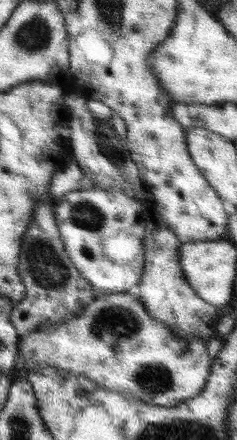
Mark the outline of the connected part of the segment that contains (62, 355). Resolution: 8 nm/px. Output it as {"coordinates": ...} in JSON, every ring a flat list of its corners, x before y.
{"coordinates":[[128,291,98,296,79,316,57,325,41,325,37,331,19,336,17,348,18,378,24,377,31,366,34,369,39,366,40,370,51,366,52,369,62,369,66,373,83,375,95,381,97,386,125,392,163,407,171,407,199,395,207,384,212,362,207,342,201,339,187,342,179,339,179,336,170,333,169,324,153,318,145,310,140,297,131,295]]}

